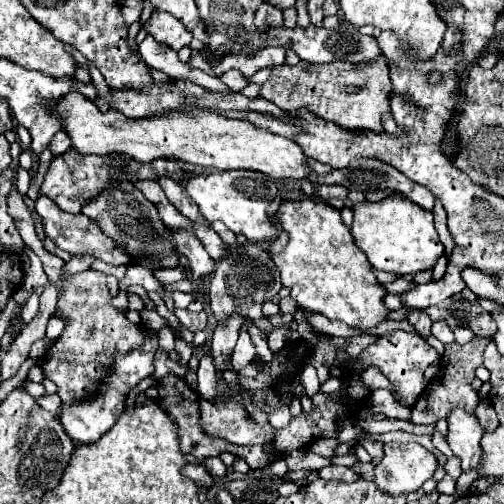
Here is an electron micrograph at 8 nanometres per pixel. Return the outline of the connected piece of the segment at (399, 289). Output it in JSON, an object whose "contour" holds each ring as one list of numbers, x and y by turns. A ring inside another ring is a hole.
{"contour":[[402,277,398,278,392,283,382,284,388,293,391,294,401,294,407,290,411,289,411,286,416,285,414,282,408,282]]}

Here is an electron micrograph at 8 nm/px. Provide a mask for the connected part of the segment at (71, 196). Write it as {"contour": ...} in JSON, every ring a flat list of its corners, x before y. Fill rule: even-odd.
{"contour":[[73,148,65,154,59,154,51,160,47,174,43,178,43,184,39,188,41,196,49,196,61,210,77,214,81,212,81,204,87,202,87,198,97,196,107,184,117,180,157,180,161,174,171,176,173,180,181,180,183,172,177,166,175,160,151,160,151,162,137,162,135,158,127,154,109,154,109,156,91,156,91,154,77,154]]}

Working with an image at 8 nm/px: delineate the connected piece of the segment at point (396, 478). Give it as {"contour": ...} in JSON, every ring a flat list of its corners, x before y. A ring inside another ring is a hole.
{"contour":[[387,442,385,458,375,466,379,490,399,496,415,492,433,476,437,458,417,442]]}

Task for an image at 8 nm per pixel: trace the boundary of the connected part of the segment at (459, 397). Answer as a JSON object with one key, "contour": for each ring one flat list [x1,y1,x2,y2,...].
{"contour":[[475,336,471,342,467,342,463,346,457,344,457,342,445,346,445,354,441,358,435,382,429,382,429,386,423,392,423,396,411,408,415,424,435,424,439,418,447,418,451,408,463,408,469,414,475,412,479,396,471,388,471,380,475,378,475,368,483,364,483,350,485,350,487,342,489,342,487,338,477,338]]}

